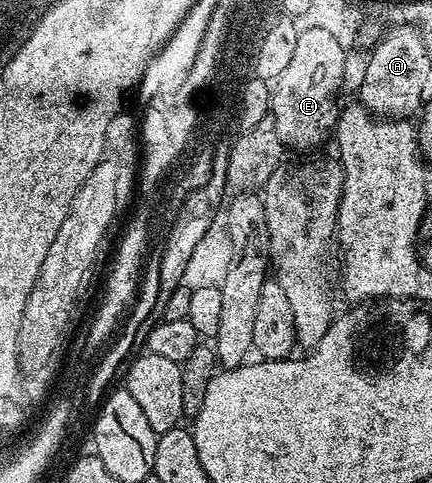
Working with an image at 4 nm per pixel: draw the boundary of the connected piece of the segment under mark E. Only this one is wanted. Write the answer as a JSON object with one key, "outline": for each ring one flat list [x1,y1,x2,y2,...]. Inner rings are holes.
{"outline":[[304,27,298,33,294,55,270,91,274,132,284,147,309,150,336,129,340,107,335,102,339,78,345,74,345,51,338,38,323,28]]}

